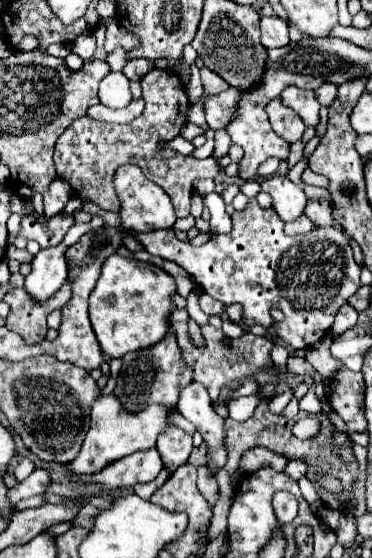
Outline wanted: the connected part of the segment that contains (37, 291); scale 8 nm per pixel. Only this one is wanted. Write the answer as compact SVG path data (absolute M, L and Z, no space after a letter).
M50 247L40 249L40 253L32 259L32 271L24 281L26 291L36 301L46 301L52 297L68 277L68 263L66 263L66 247Z

